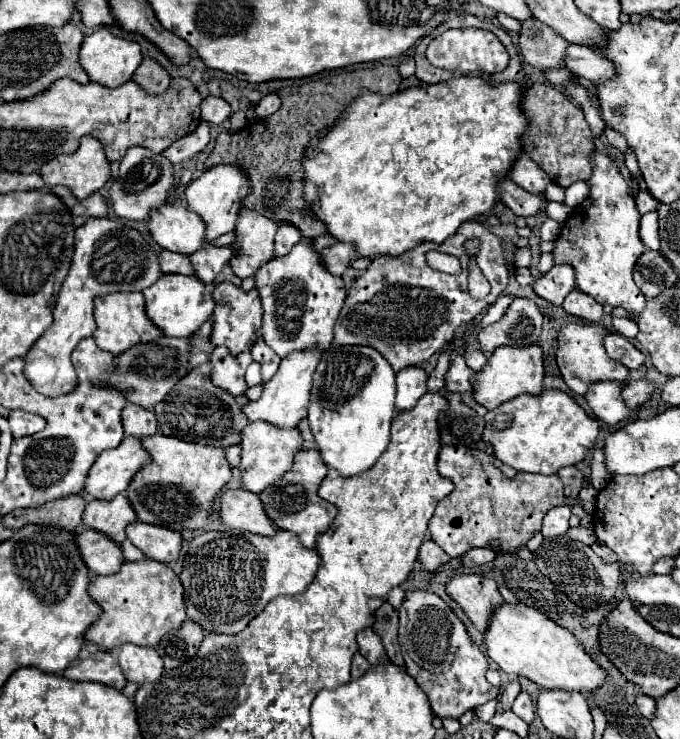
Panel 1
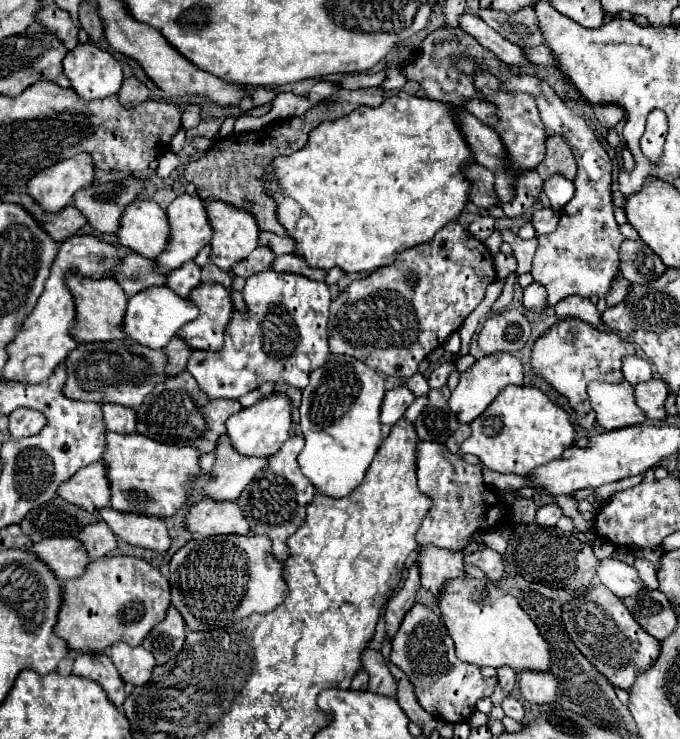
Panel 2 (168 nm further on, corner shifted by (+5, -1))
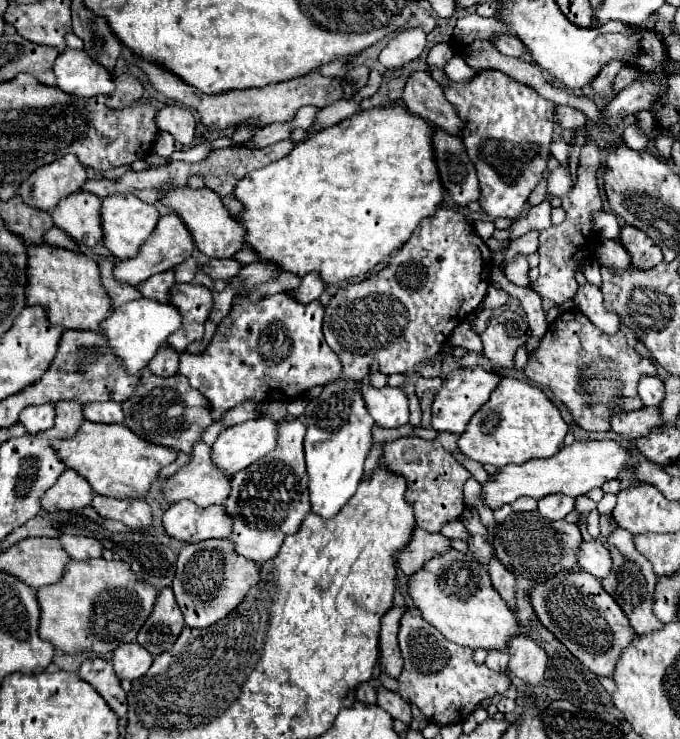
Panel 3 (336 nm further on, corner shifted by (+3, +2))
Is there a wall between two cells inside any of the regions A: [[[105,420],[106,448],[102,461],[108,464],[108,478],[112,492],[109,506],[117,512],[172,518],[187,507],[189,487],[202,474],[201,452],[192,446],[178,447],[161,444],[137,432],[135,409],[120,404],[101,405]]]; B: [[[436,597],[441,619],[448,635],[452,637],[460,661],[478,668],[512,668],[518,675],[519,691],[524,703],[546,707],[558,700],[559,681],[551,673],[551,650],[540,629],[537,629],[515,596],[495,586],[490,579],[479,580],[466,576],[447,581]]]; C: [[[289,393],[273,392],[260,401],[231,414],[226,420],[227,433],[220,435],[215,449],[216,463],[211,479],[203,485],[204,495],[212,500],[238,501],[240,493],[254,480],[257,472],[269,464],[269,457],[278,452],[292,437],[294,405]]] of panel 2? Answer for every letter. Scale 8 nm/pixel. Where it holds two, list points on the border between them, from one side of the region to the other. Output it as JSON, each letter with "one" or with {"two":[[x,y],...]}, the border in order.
{"A":{"two":[[107,431],[115,431],[117,433],[136,432]]},"B":{"two":[[550,673],[526,670],[518,675]]},"C":{"two":[[227,432],[229,442],[241,454],[265,455],[268,457]]}}

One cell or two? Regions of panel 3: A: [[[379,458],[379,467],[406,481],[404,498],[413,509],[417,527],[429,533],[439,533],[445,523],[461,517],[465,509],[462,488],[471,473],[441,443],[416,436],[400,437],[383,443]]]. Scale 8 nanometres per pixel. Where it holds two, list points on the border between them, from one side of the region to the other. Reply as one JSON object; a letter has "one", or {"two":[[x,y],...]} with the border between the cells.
{"A":"one"}

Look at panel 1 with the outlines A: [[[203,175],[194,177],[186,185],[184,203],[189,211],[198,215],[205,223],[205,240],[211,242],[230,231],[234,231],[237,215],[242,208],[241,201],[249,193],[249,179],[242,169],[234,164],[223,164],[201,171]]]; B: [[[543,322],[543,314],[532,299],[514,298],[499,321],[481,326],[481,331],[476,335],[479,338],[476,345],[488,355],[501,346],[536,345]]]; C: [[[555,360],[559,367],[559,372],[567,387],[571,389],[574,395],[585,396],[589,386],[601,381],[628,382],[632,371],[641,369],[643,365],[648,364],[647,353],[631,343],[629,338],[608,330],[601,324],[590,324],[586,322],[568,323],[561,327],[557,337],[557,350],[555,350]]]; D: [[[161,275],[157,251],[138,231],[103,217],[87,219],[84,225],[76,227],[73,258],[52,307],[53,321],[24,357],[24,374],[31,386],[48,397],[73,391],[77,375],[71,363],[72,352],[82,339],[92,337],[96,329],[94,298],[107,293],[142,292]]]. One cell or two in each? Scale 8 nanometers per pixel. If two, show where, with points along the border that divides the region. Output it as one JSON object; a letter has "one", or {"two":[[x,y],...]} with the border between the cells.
{"A":"one","B":"one","C":{"two":[[608,332],[603,338],[604,349],[630,372]]},"D":"one"}

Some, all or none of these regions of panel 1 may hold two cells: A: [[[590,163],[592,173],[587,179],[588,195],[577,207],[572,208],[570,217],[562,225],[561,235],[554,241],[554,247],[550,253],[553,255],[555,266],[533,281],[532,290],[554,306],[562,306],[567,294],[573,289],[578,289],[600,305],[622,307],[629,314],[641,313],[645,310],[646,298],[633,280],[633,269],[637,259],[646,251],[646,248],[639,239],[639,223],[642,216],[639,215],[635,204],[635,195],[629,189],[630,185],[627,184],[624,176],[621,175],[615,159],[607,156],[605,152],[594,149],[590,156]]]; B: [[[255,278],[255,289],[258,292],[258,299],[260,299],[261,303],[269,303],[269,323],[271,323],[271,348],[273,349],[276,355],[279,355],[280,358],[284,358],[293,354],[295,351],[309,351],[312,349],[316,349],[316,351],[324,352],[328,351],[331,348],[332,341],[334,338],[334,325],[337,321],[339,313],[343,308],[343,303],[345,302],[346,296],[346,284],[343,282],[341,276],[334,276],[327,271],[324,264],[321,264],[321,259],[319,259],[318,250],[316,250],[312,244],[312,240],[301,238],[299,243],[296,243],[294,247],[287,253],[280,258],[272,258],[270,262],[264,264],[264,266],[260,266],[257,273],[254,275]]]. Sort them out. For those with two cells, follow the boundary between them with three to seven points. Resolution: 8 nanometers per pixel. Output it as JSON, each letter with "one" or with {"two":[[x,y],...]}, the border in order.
{"A":{"two":[[555,266],[569,265],[572,268],[574,288]]},"B":"one"}

